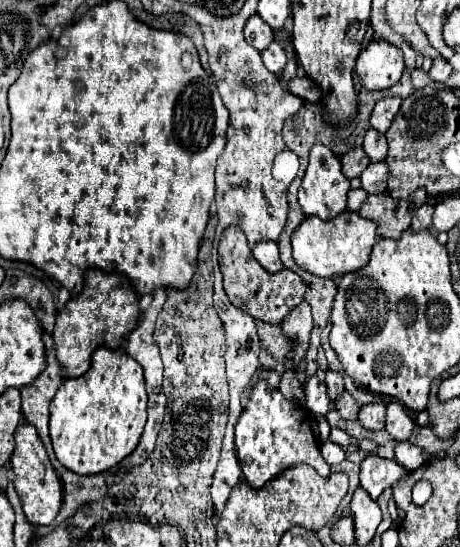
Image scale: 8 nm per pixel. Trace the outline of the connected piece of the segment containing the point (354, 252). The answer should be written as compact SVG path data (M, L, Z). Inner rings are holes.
M344 210L334 220L322 220L318 216L308 216L292 234L292 256L302 270L314 276L332 278L348 272L356 272L370 260L372 246L376 244L376 224L362 218L358 212Z

